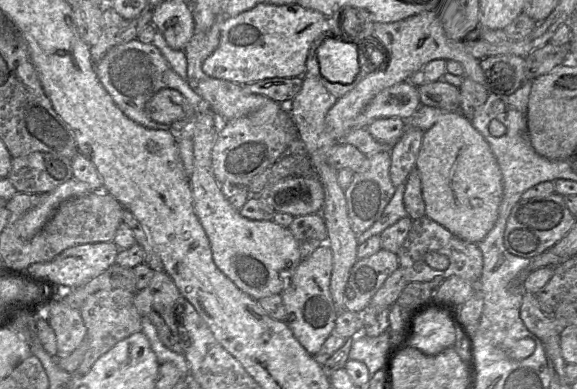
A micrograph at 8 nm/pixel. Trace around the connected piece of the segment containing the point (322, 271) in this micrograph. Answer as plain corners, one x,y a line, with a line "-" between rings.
321,244
308,258
301,260
287,287
281,292
286,318
284,323
294,338
312,356
320,350
324,341
332,334
339,314
330,293
331,273
332,251
327,244

